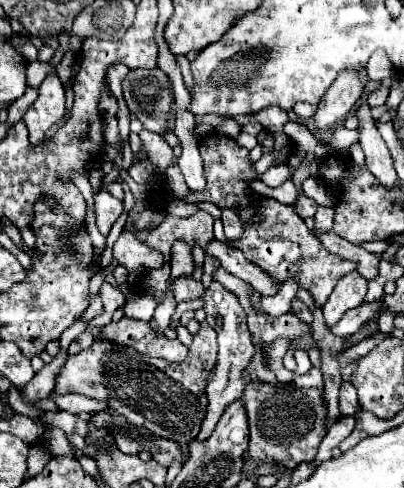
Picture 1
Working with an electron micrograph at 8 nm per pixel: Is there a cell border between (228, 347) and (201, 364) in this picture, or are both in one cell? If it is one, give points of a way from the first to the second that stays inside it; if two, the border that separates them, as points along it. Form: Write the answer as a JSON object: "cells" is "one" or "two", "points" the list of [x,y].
{"cells":"two","points":[[204,419],[208,404],[206,387],[218,356],[218,334],[206,321]]}

